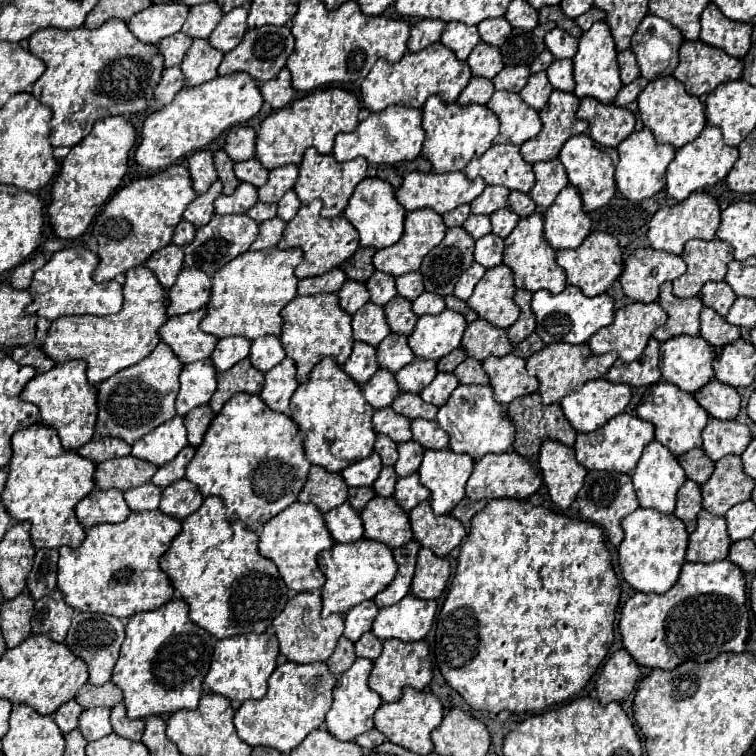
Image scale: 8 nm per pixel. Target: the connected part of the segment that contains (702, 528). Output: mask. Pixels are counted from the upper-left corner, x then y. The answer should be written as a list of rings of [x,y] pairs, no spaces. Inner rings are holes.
[[[700,511],[698,515],[698,527],[690,535],[686,561],[720,561],[728,557],[732,539],[726,529],[726,519],[716,517],[708,511]]]

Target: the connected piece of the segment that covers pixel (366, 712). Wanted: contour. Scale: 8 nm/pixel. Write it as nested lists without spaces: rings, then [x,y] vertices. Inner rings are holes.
[[[356,659],[356,663],[348,671],[342,673],[340,683],[334,689],[334,703],[326,715],[326,727],[340,741],[354,741],[360,733],[374,729],[372,715],[380,707],[382,699],[376,691],[372,691],[368,687],[368,677],[370,677],[372,667],[374,667],[374,663],[370,659]]]

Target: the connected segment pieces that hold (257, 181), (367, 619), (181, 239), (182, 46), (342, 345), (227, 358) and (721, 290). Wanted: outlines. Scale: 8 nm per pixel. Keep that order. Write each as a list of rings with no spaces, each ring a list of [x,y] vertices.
[[[254,157],[248,161],[240,161],[234,165],[234,173],[240,181],[252,183],[254,187],[262,187],[268,181],[268,171],[262,167],[262,163]]]
[[[362,601],[360,605],[352,607],[346,613],[346,629],[344,629],[344,637],[358,641],[366,631],[372,629],[372,623],[376,619],[380,609],[376,609],[374,601]]]
[[[180,221],[178,227],[176,227],[176,231],[174,231],[172,243],[174,243],[174,245],[180,245],[180,247],[192,243],[192,235],[194,235],[194,231],[196,231],[196,227],[194,227],[192,223],[188,223],[188,221]]]
[[[178,31],[178,33],[170,35],[170,37],[164,37],[158,43],[158,47],[160,47],[162,55],[164,55],[166,67],[180,65],[182,59],[184,59],[184,55],[186,55],[186,51],[190,49],[190,45],[192,45],[192,39],[186,33],[182,33],[182,31]]]
[[[320,293],[310,297],[296,297],[282,309],[284,329],[282,329],[282,345],[290,359],[294,359],[298,367],[298,381],[304,383],[310,377],[312,367],[326,355],[334,357],[340,365],[350,357],[354,337],[352,337],[352,315],[348,315],[340,303],[336,293]]]
[[[240,335],[218,339],[218,345],[212,353],[212,361],[216,365],[216,371],[222,373],[222,371],[234,367],[244,357],[248,357],[250,345],[252,345],[252,341],[246,337],[240,337]]]
[[[720,281],[720,283],[706,283],[700,291],[700,299],[706,307],[712,307],[718,315],[726,315],[732,303],[736,301],[736,295],[726,281]]]

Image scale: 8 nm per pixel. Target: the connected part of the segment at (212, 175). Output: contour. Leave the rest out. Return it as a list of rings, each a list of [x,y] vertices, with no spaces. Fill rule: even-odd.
[[[208,149],[192,153],[188,159],[188,169],[190,169],[192,181],[194,181],[194,189],[200,195],[206,193],[214,181],[218,181],[218,171],[214,167],[212,151],[208,151]]]

